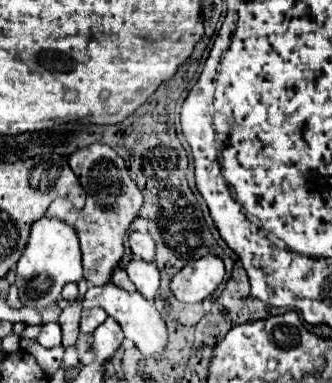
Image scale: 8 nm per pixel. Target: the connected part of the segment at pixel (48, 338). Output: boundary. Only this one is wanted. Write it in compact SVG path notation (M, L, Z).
M49 322L49 324L43 324L41 326L41 334L37 336L37 342L45 348L55 348L61 344L61 328L57 322Z

